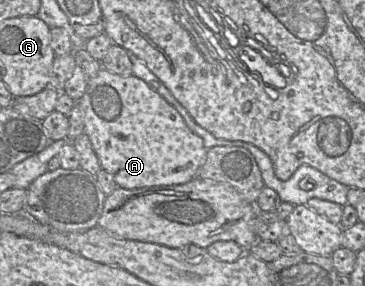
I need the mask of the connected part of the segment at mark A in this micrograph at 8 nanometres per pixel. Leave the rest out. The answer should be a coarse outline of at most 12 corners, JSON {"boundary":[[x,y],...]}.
{"boundary":[[101,68],[80,106],[118,188],[185,184],[203,140],[144,80]]}

